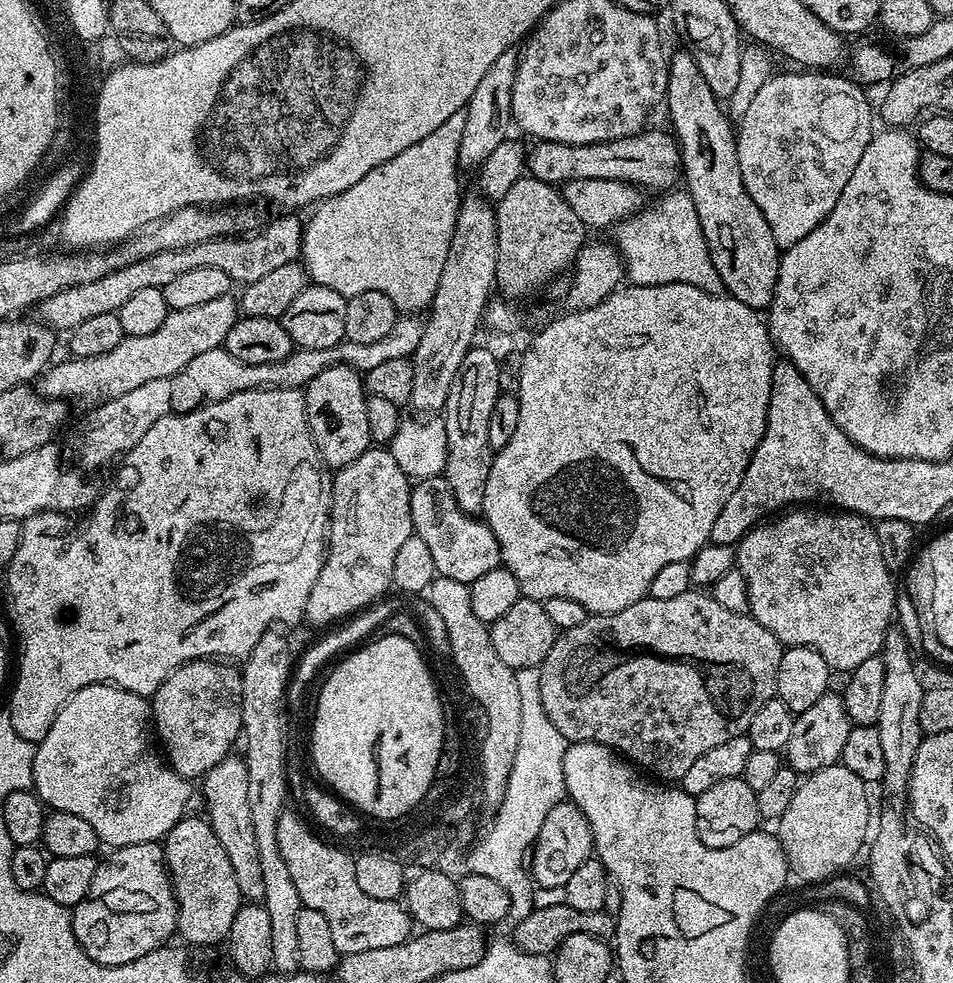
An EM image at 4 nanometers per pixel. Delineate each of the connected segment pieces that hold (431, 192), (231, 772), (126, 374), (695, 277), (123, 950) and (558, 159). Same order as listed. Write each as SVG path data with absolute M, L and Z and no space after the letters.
M452 134L449 138L449 149L452 150L449 150L445 156L439 156L439 146L431 144L427 145L429 153L424 152L427 149L425 142L414 142L414 146L406 146L406 150L402 150L402 154L394 154L394 158L390 158L390 162L382 162L382 166L370 170L370 174L366 174L366 178L354 182L354 186L350 186L350 190L342 190L342 194L330 197L315 209L317 212L313 214L312 221L307 221L304 230L304 247L302 249L302 263L308 269L311 283L330 286L330 290L338 290L338 294L347 297L362 294L366 290L378 290L378 294L386 294L386 298L390 298L390 302L394 302L396 309L404 314L420 314L423 313L423 308L425 311L431 305L434 294L438 290L438 282L442 278L442 266L448 257L448 247L452 241L452 231L456 225L456 215L462 199L460 180L456 177L459 158L455 149L459 146L459 135Z
M230 754L218 766L214 766L202 778L204 784L204 804L208 807L206 819L218 834L222 850L234 866L234 879L238 882L241 897L248 902L263 901L266 885L262 883L262 865L258 858L258 838L254 838L254 822L250 822L250 798L246 798L248 771L239 755Z
M232 294L222 298L213 298L211 302L206 302L202 306L193 306L177 312L169 311L166 322L162 322L162 326L158 326L158 330L154 330L154 334L125 336L122 342L118 342L118 346L114 346L114 350L110 350L107 354L100 354L98 358L82 358L81 360L67 358L68 360L62 361L61 364L53 363L45 368L39 377L39 391L49 398L73 396L74 399L80 400L85 396L86 399L92 400L93 405L99 405L112 398L119 398L127 391L152 381L153 378L170 378L181 372L187 364L194 362L194 358L198 358L198 354L221 347L226 334L230 334L234 322L240 319L241 315L237 297Z
M686 190L676 191L661 195L664 197L657 204L649 203L635 216L627 216L615 225L615 247L627 279L642 286L698 286L698 290L706 290L706 294L725 295L724 283L718 270L714 270L710 250L698 222L698 210L694 210L694 202Z
M159 843L131 844L107 853L105 860L101 859L96 865L94 882L90 882L90 890L82 902L71 909L72 929L74 938L99 964L118 966L126 962L134 962L155 948L165 947L171 936L177 935L176 895L172 889L172 878L168 874L168 865L164 863L164 850Z
M645 130L636 136L597 144L567 144L536 140L533 145L533 148L529 147L526 152L527 175L547 184L562 186L575 180L604 178L623 184L634 184L641 190L649 190L648 188L668 190L675 185L672 183L675 180L679 181L682 176L680 145L677 144L675 135L668 130L665 132Z

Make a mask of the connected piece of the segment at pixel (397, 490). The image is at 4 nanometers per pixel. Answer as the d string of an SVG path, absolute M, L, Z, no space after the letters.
M370 446L354 462L347 464L345 468L339 469L332 478L332 519L328 522L328 542L326 545L326 555L324 565L318 574L318 582L314 582L314 590L310 590L310 598L304 607L304 620L312 623L316 628L324 628L327 624L332 624L335 620L343 621L353 614L375 604L387 593L387 588L393 587L392 575L394 574L394 558L397 557L398 550L401 549L406 540L414 535L412 526L411 512L411 494L413 485L410 483L410 477L394 462L394 454L384 446Z

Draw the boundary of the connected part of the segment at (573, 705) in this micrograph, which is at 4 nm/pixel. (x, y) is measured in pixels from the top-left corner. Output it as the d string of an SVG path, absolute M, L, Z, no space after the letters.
M700 590L683 592L678 594L678 598L654 598L649 594L644 599L626 606L626 610L589 615L588 619L582 622L582 626L563 629L557 635L554 646L550 646L550 654L546 654L539 666L542 710L546 718L554 722L558 734L562 734L565 742L598 742L613 752L620 753L645 773L653 772L648 774L661 781L679 782L686 770L690 770L690 766L694 766L694 762L698 762L698 758L706 754L706 750L714 750L714 746L722 746L722 742L730 742L730 738L738 738L747 733L754 714L758 714L758 710L762 710L762 706L766 706L766 702L776 696L778 662L782 662L783 653L784 648L779 638L770 634L766 626L762 626L751 614L725 610L723 606L718 606L711 594Z

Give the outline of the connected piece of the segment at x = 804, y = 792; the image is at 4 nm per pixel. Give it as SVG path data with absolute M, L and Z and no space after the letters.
M844 764L826 766L805 775L796 787L794 798L778 821L778 839L788 859L788 871L805 885L828 880L843 873L856 855L861 855L870 836L868 792L864 781Z

